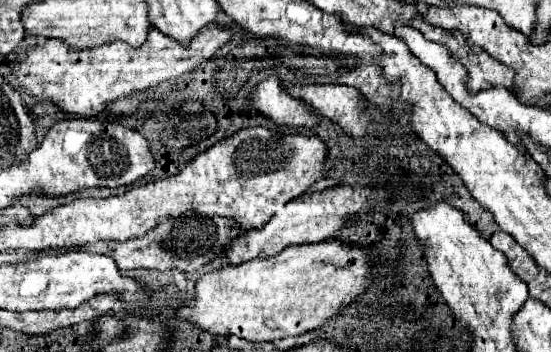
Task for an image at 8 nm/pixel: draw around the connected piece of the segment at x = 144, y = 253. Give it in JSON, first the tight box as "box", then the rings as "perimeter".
{"box":[73,215,239,271],"perimeter":[[[195,215],[195,217],[177,217],[167,223],[157,225],[145,233],[145,237],[129,239],[129,241],[95,241],[95,245],[77,245],[73,251],[89,251],[99,255],[109,255],[115,259],[121,271],[127,269],[179,269],[179,271],[197,271],[199,267],[215,261],[225,245],[239,235],[239,225],[233,219],[217,217],[217,215]]]}

